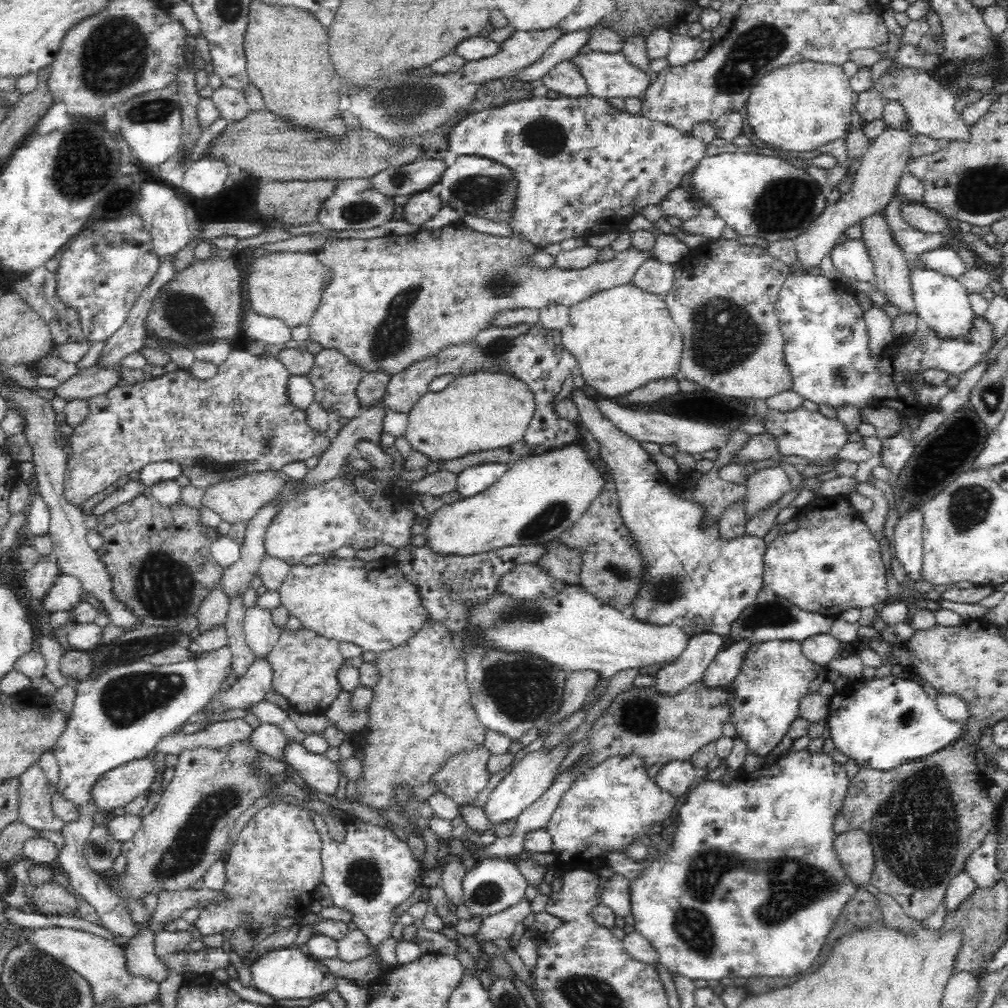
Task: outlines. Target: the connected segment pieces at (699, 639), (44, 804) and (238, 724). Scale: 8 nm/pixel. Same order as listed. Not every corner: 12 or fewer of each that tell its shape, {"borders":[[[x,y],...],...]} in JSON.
{"borders":[[[692,636],[686,650],[656,674],[656,688],[674,696],[706,676],[724,640]],[[38,766],[18,778],[18,820],[62,832]],[[244,718],[208,726],[198,734],[170,734],[154,748],[178,756],[184,748],[226,746],[252,736]]]}

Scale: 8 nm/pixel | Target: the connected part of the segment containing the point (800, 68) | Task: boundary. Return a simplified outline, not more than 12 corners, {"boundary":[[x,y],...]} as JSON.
{"boundary":[[794,62],[760,80],[756,138],[812,152],[850,128],[842,66]]}

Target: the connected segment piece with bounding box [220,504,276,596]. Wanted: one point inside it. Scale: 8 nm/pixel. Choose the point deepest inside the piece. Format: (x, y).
(239, 576)

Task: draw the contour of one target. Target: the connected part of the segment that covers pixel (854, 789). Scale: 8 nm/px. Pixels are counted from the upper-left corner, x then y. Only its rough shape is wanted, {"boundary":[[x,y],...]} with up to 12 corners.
{"boundary":[[962,744],[862,768],[844,820],[914,920],[982,846],[990,782]]}

